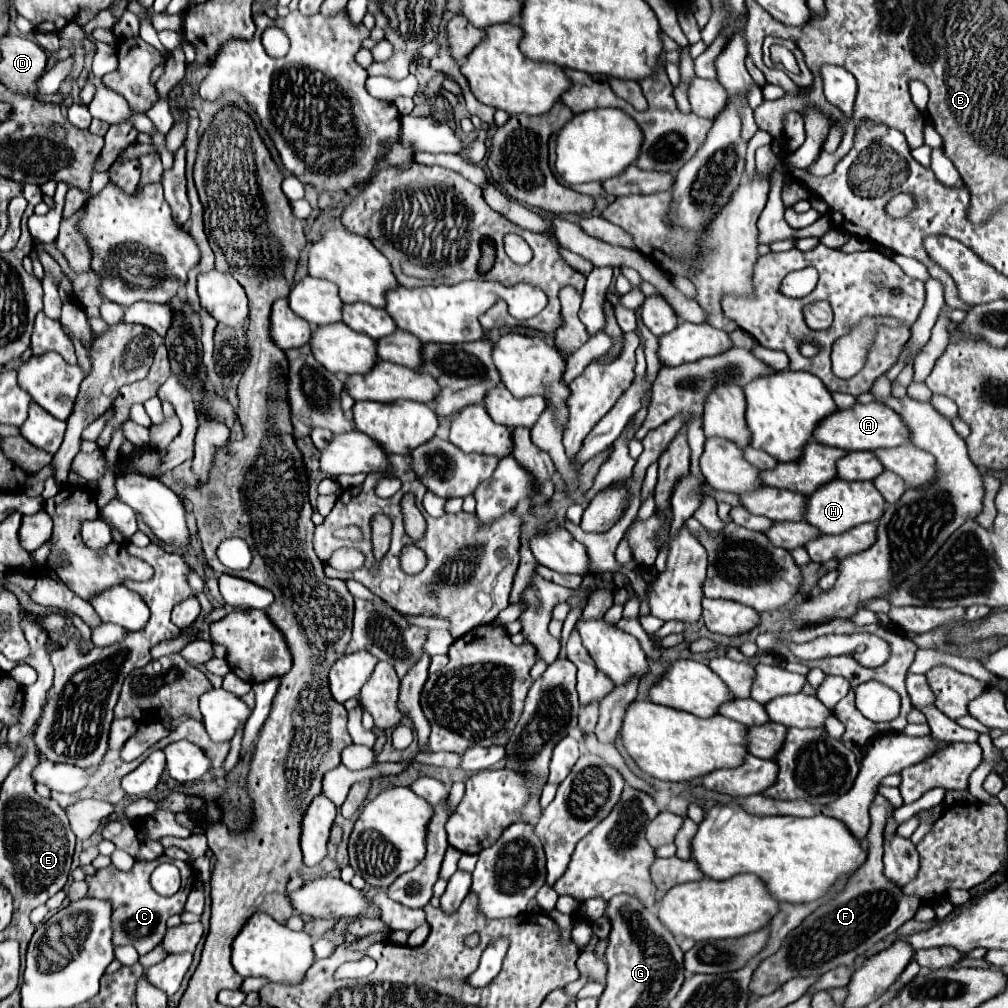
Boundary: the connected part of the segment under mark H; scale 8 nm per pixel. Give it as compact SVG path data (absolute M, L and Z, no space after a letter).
M832 480L830 484L824 484L808 498L806 516L804 520L812 526L816 526L822 534L842 534L852 530L858 524L876 522L884 514L886 500L876 490L872 482L846 482L846 480Z

